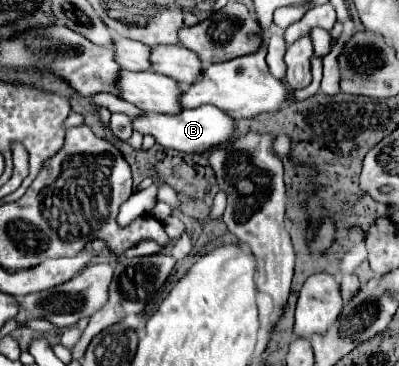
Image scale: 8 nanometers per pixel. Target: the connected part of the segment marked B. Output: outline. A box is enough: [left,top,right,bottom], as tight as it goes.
[131,106,235,152]

